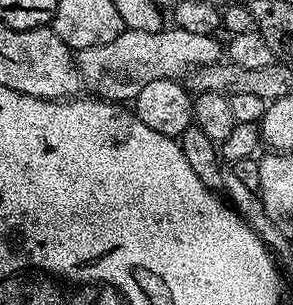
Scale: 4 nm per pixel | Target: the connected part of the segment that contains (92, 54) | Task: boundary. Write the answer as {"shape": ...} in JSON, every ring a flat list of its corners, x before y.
{"shape":[[125,28,121,34,114,36,114,40,110,40,110,44,98,44,98,48,75,51,81,81,101,99,128,104,136,99,142,88,146,88,146,84,154,80,179,79,199,66,212,66,221,61,222,42,220,46,219,37,198,35,179,28,171,29,142,32]]}

